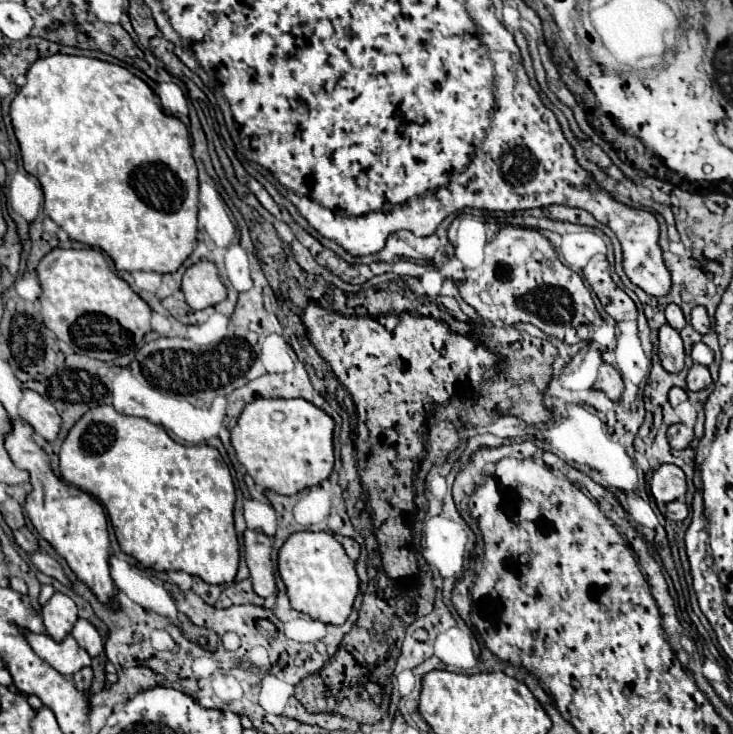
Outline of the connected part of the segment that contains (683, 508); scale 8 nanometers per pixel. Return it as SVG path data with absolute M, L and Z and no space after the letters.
M671 501L669 505L667 505L667 519L671 519L671 521L683 521L685 517L687 517L687 505L683 503L683 501Z

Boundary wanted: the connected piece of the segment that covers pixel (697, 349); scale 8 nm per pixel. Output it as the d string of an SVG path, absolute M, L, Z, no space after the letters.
M697 343L691 351L691 357L693 357L695 363L705 365L705 367L709 367L713 363L713 351L705 343Z

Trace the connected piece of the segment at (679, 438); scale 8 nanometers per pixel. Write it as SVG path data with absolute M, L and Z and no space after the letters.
M677 423L677 425L669 427L667 437L669 437L669 445L673 449L687 449L689 443L691 443L691 439L693 439L693 429L685 427L683 423Z

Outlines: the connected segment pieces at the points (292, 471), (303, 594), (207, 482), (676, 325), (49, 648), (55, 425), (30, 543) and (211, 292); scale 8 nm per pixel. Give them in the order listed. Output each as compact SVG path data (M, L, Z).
M255 399L245 405L243 413L237 419L237 425L231 429L231 445L241 465L263 489L271 489L279 495L295 495L305 487L319 485L333 471L333 419L317 409L305 399Z
M293 533L279 549L277 571L285 583L291 607L317 621L341 625L353 609L359 591L355 561L351 561L333 533Z
M99 405L95 409L89 409L67 433L63 445L61 445L61 453L59 453L59 469L61 469L61 477L91 493L95 499L101 501L108 519L113 523L115 529L115 537L119 541L119 547L125 555L135 557L143 567L153 569L153 571L185 571L189 575L201 577L205 583L209 585L229 585L233 583L237 575L237 563L239 563L239 543L237 543L237 535L235 525L233 525L233 507L235 507L236 494L235 487L233 487L233 479L229 473L229 467L225 465L225 461L221 459L219 451L215 447L209 445L181 445L175 443L163 427L157 427L155 423L141 419L141 417L129 417L129 415L121 415L117 413L111 405Z
M671 303L671 305L665 309L665 317L667 317L667 323L669 323L673 329L681 331L681 329L685 327L685 317L683 317L683 311L681 311L679 305Z
M21 629L21 631L27 639L27 643L31 645L31 649L45 663L49 663L55 671L59 671L63 675L75 675L79 669L91 665L91 657L77 645L77 641L71 635L67 635L65 641L57 643L49 635L33 633L27 629Z
M23 389L23 397L19 403L19 417L33 427L35 433L39 433L47 441L55 441L59 427L61 427L61 417L57 409L41 397L39 393L31 389Z
M27 527L15 529L15 531L13 531L13 539L15 539L15 543L17 543L23 551L27 551L27 553L31 553L31 551L37 551L37 549L39 549L39 545L37 545L37 541L35 541L33 533L31 533Z
M211 261L191 265L183 275L181 291L191 309L205 309L221 303L227 297L227 289L219 281L217 267Z

